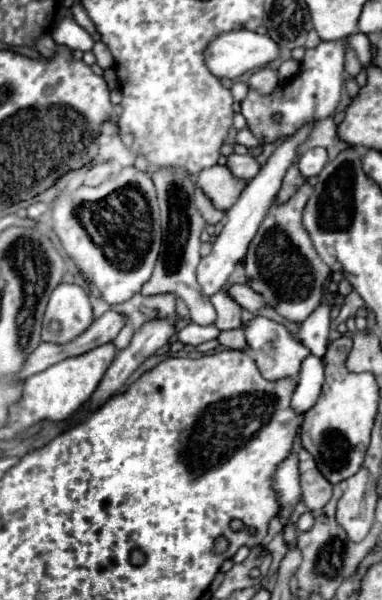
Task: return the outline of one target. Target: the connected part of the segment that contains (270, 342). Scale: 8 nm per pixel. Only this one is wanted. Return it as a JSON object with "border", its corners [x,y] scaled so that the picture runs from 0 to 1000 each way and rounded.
{"border":[[[668,527],[652,540],[636,543],[641,550],[641,563],[647,573],[662,587],[662,600],[678,613],[678,620],[688,623],[688,630],[699,633],[736,633],[736,630],[757,630],[757,627],[777,627],[788,617],[788,603],[814,590],[809,580],[772,563],[772,557],[762,557],[741,540],[725,540],[704,530],[688,527]]]}

